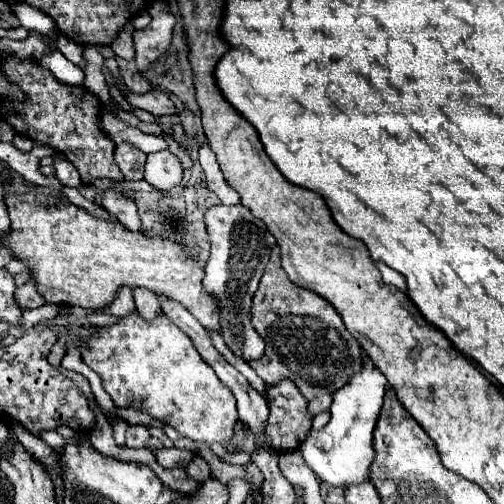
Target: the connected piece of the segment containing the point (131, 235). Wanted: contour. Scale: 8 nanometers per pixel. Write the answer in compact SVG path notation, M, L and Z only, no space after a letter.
M29 191L29 193L9 193L5 197L5 203L9 207L9 219L11 219L11 231L3 237L3 243L15 253L17 259L21 259L27 269L31 271L31 277L37 283L39 293L45 297L45 301L55 305L69 305L69 307L83 307L83 309L103 309L109 307L117 291L121 287L145 287L153 291L155 295L179 301L207 331L221 333L219 325L219 303L213 299L211 293L203 287L203 267L189 255L189 249L185 245L179 245L171 239L163 237L147 237L143 233L135 233L125 229L119 221L105 221L99 219L85 209L73 205L65 197L59 197L59 203L55 197L41 193L41 191Z

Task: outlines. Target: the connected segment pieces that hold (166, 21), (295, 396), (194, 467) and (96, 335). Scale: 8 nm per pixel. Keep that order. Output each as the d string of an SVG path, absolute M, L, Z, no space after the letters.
M155 1L149 7L149 13L153 17L151 25L133 34L135 61L137 61L139 73L145 73L149 63L167 51L173 37L173 27L175 27L175 17L169 13L167 3Z
M285 379L269 395L269 419L265 425L267 443L277 453L295 451L299 443L311 431L311 415L307 411L307 401L299 393L293 381Z
M195 455L195 457L191 459L191 463L187 465L187 475L189 475L193 481L203 483L203 481L207 481L207 479L211 477L211 469L209 469L207 461L205 461L201 455Z
M133 311L129 317L119 319L117 325L95 329L85 345L83 361L103 379L103 389L111 395L115 407L133 407L137 411L143 411L149 417L171 425L191 441L213 445L227 443L233 437L239 417L231 389L219 381L215 371L197 353L191 339L187 339L187 335L167 317L143 321L137 311Z

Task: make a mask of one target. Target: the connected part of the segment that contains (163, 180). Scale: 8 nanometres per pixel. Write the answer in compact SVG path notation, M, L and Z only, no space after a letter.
M163 149L147 155L145 181L153 185L157 191L169 191L173 187L179 187L181 179L183 179L181 161L171 151Z

